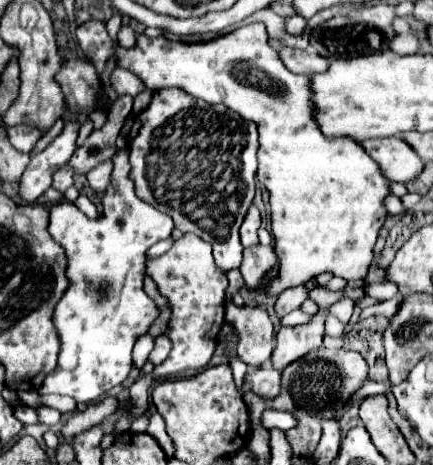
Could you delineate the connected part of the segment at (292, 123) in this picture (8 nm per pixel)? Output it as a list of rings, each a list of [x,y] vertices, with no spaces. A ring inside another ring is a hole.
[[[89,20],[77,26],[77,42],[81,52],[93,62],[101,74],[107,62],[113,58],[117,68],[133,72],[145,88],[159,92],[157,88],[183,88],[193,98],[201,98],[209,104],[225,104],[229,110],[239,112],[243,118],[251,118],[259,126],[259,182],[269,190],[271,202],[271,234],[275,238],[275,252],[279,258],[277,274],[267,276],[267,282],[259,288],[259,294],[267,298],[279,298],[279,294],[297,284],[305,284],[323,272],[333,272],[345,280],[363,280],[373,260],[373,246],[379,228],[385,222],[383,198],[389,194],[389,182],[381,174],[379,166],[367,156],[367,152],[351,138],[329,140],[321,134],[311,118],[311,90],[309,78],[289,72],[277,56],[277,50],[269,46],[269,36],[263,24],[241,26],[229,34],[217,36],[209,42],[179,42],[165,36],[147,38],[137,34],[133,48],[123,48],[113,42],[105,22]]]

